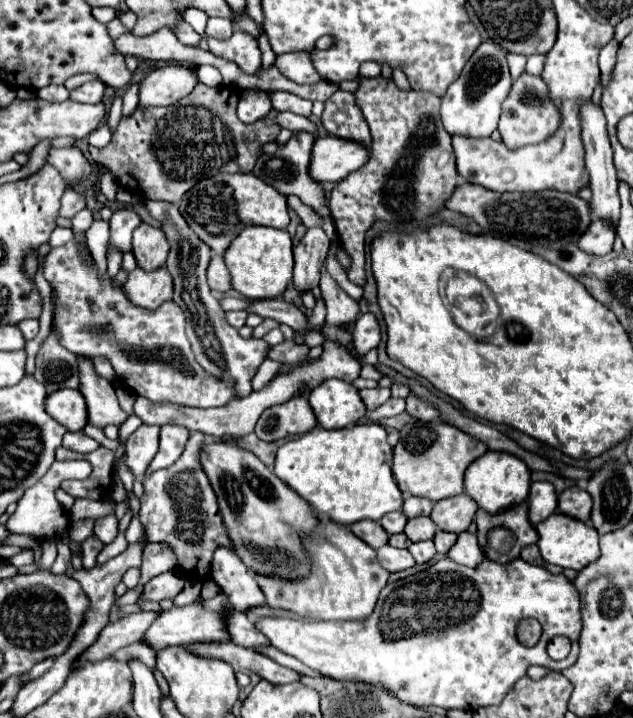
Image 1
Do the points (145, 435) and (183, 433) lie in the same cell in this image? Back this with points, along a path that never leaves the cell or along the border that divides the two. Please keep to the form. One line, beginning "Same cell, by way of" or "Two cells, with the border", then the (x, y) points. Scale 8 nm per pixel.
Two cells, with the border (144, 477), (145, 471), (148, 469), (150, 462), (152, 462), (154, 456), (156, 456), (156, 454), (158, 453), (159, 435), (161, 427)

